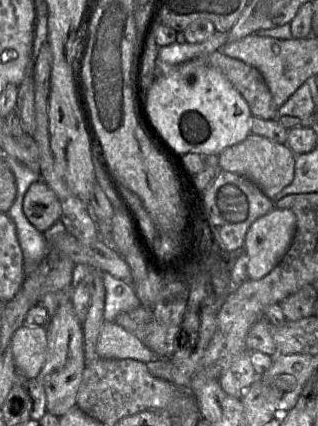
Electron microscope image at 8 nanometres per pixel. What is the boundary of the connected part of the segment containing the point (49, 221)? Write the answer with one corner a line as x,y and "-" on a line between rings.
43,180
29,186
23,198
22,209
28,221
41,233
59,221
62,212
55,192

